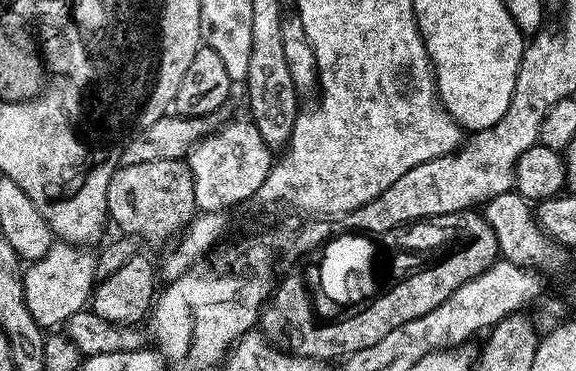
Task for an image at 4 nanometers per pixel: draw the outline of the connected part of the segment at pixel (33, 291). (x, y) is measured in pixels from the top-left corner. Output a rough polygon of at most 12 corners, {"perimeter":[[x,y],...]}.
{"perimeter":[[59,241],[23,271],[45,331],[88,308],[96,254]]}

